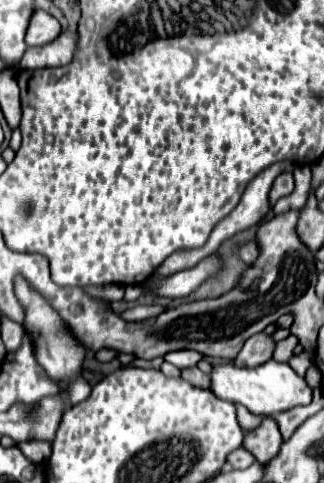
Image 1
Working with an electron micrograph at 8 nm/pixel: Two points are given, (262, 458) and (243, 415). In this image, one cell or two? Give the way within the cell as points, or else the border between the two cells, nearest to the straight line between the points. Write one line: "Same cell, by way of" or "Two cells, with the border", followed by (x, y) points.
Two cells, with the border (245, 433), (254, 432), (257, 428), (259, 428), (259, 426), (261, 426), (263, 420), (265, 420), (265, 418), (268, 417)

